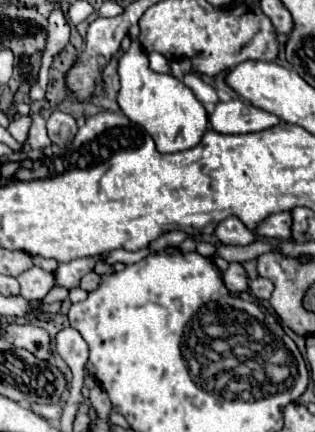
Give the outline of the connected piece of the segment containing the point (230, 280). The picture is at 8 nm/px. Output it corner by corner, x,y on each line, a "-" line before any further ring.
230,263
224,271
224,285
230,293
244,293
248,289
248,275
240,263

